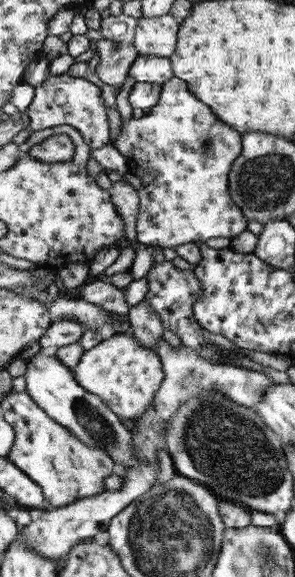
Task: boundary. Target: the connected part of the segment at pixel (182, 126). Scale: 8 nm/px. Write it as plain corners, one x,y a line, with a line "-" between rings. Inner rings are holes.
176,76
170,78
170,82
166,82
166,84
163,85
161,101
151,110
151,112
147,115
144,114
141,118
132,117
128,123
123,123
120,137
118,137
117,147
129,160
128,177
131,177
132,179
139,178
142,184
144,184
144,189
140,190
142,208
140,211
140,218
138,219
139,243
151,245
152,247
158,246
161,248
176,249
178,246
190,242
200,243
211,238
234,239
240,234
245,233
249,222
246,221
246,214
244,214
244,211
234,203
229,190
230,170
233,170
234,162
242,153
242,134
234,129
233,126
228,125
226,121
222,121
222,118
218,118
210,106
203,103
197,95
194,95
189,90
188,83
184,79

